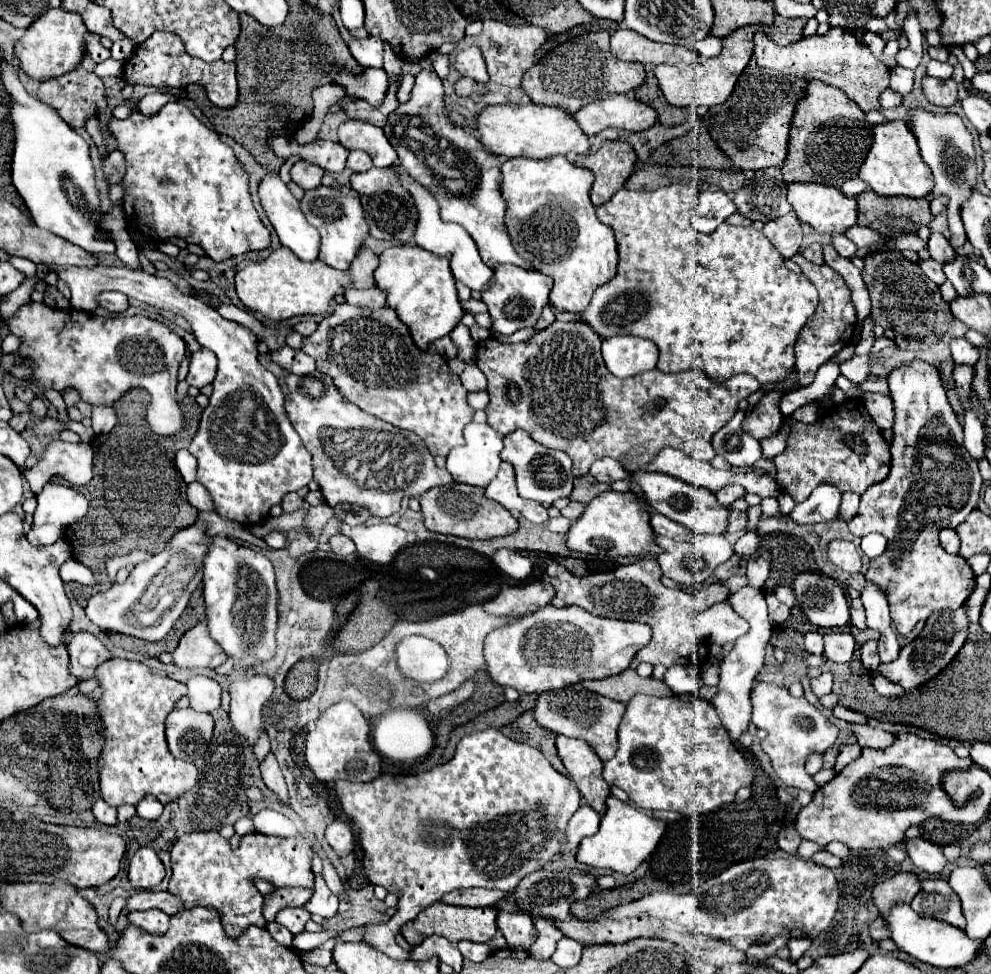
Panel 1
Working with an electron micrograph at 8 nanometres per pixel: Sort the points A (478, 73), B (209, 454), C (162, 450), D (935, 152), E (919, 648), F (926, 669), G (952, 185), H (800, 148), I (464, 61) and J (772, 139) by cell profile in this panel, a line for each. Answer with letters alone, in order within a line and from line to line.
A I
B
C
D G
E F
H
J

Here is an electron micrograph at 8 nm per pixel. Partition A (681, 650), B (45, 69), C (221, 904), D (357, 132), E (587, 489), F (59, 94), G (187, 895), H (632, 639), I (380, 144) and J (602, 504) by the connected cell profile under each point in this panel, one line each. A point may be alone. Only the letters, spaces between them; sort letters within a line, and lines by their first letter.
A
B
C G
D I
E
F
H
J

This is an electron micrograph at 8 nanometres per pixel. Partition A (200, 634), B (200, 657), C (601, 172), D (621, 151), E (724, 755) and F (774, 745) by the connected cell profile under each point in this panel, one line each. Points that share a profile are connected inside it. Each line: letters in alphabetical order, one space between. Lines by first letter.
A B
C D
E
F

